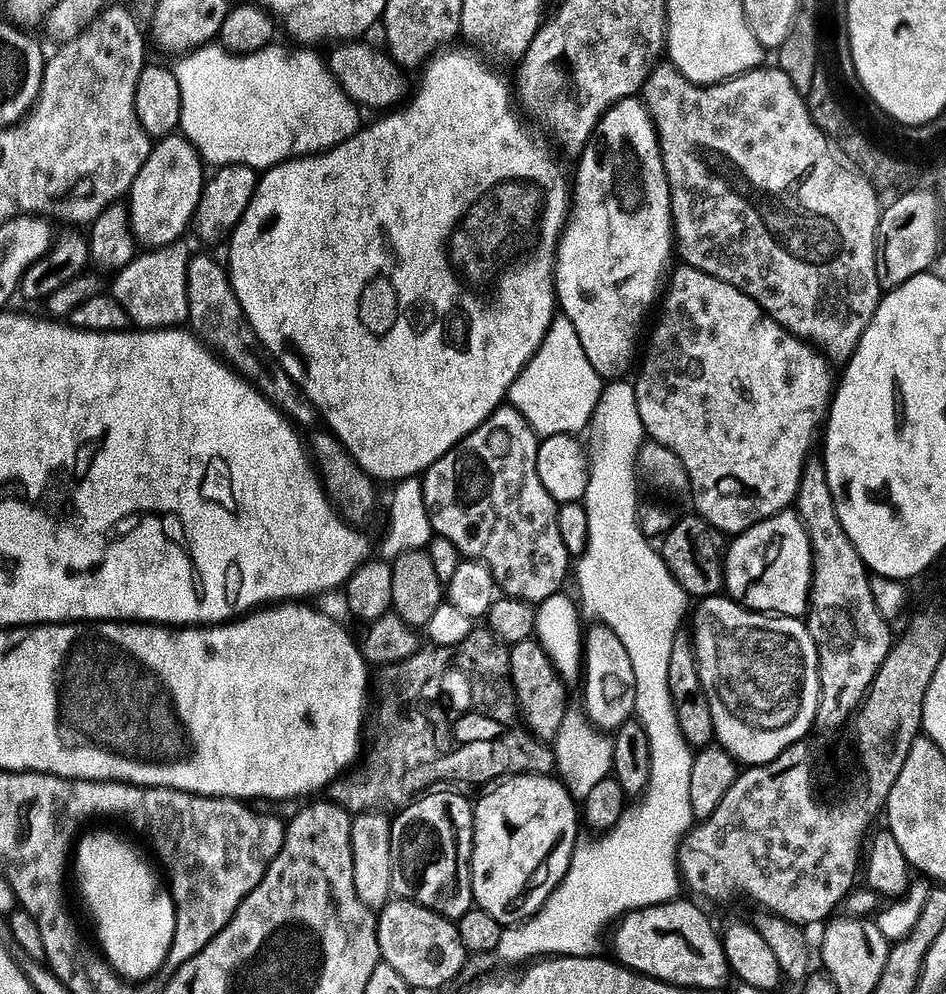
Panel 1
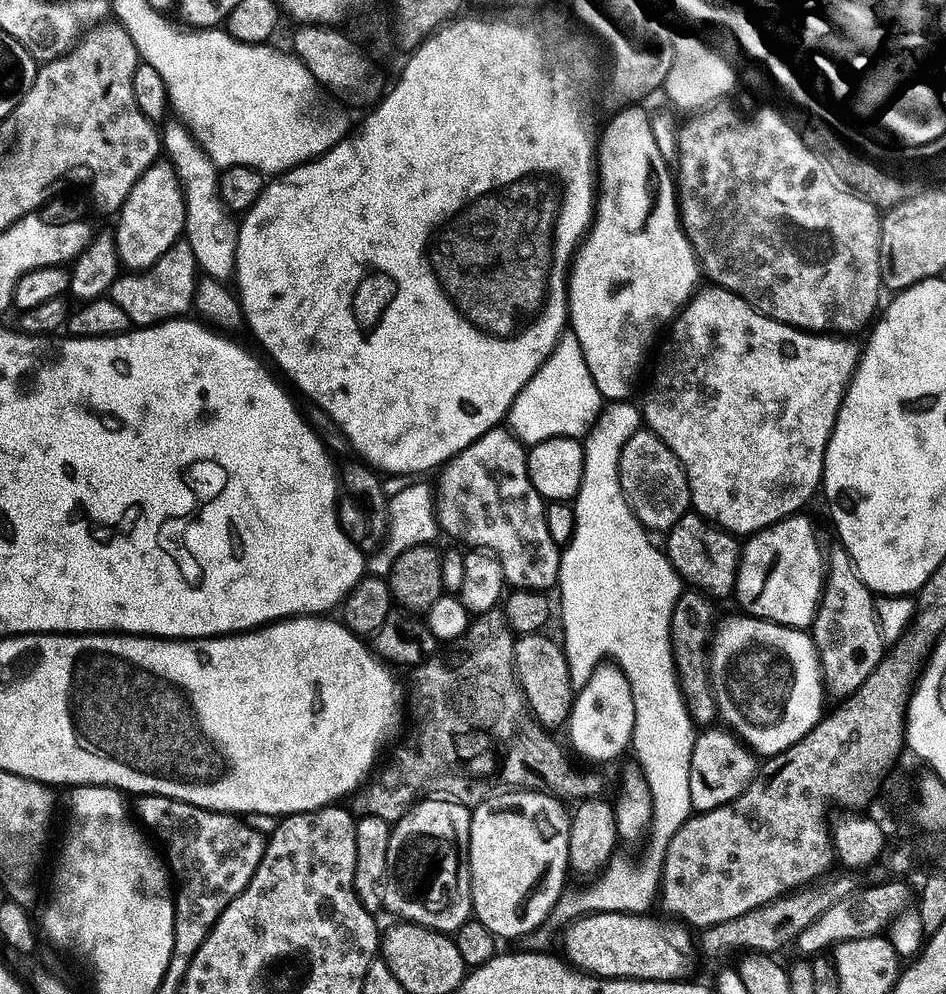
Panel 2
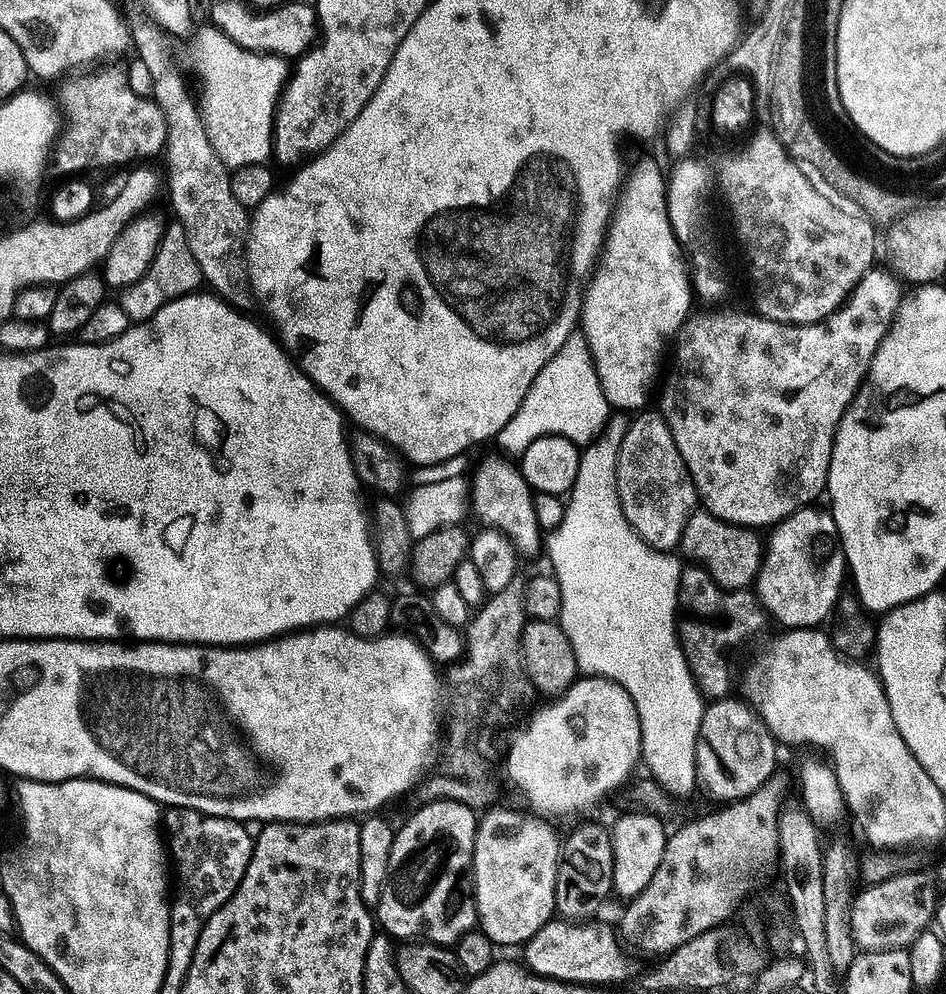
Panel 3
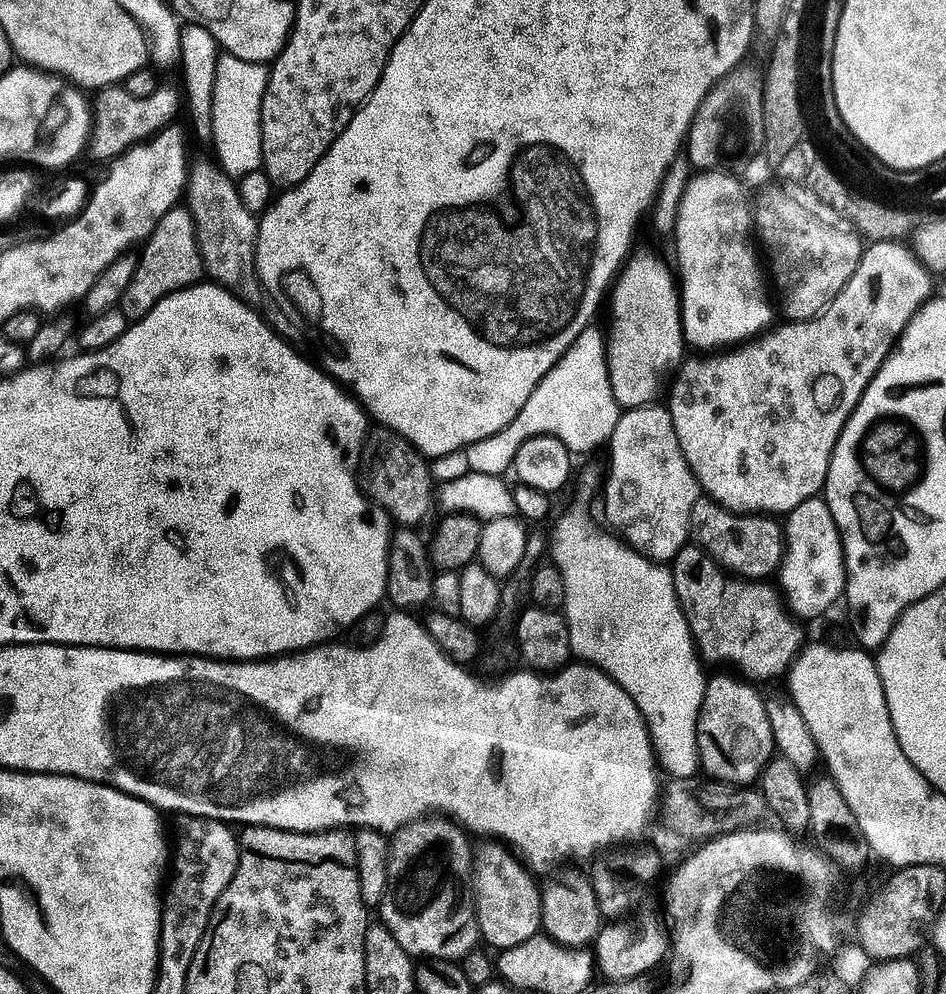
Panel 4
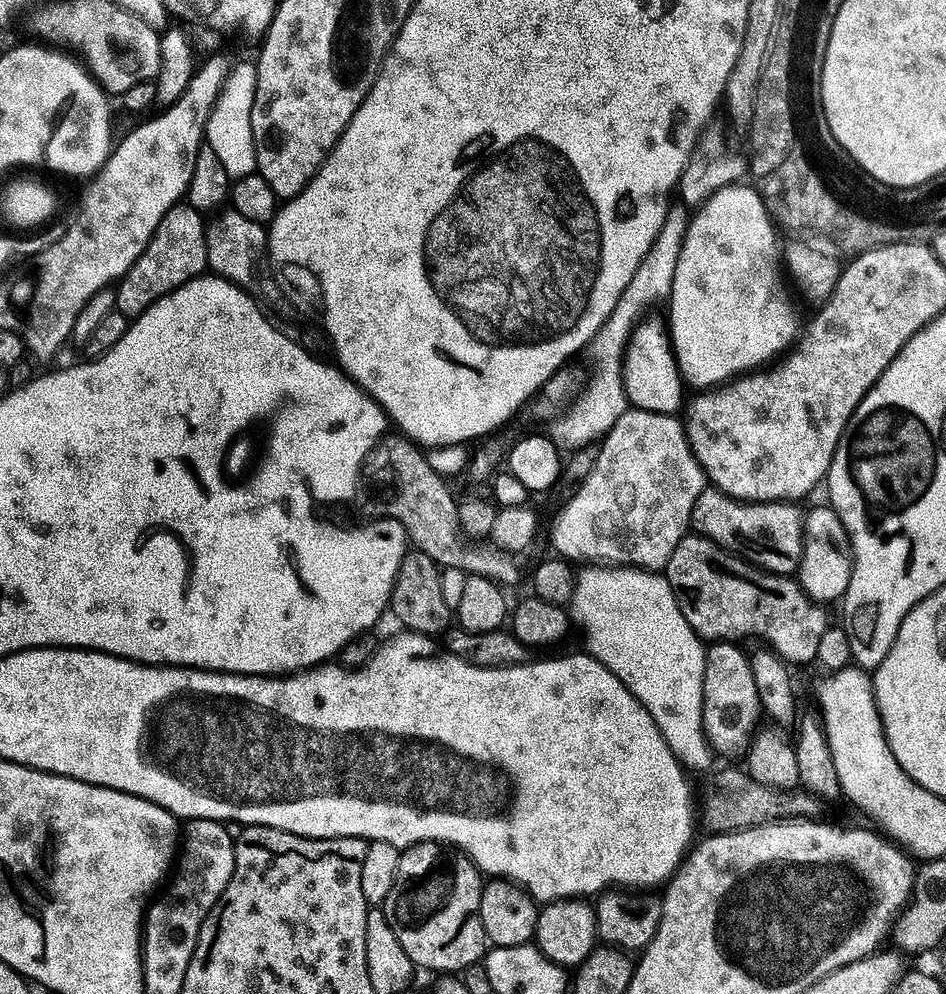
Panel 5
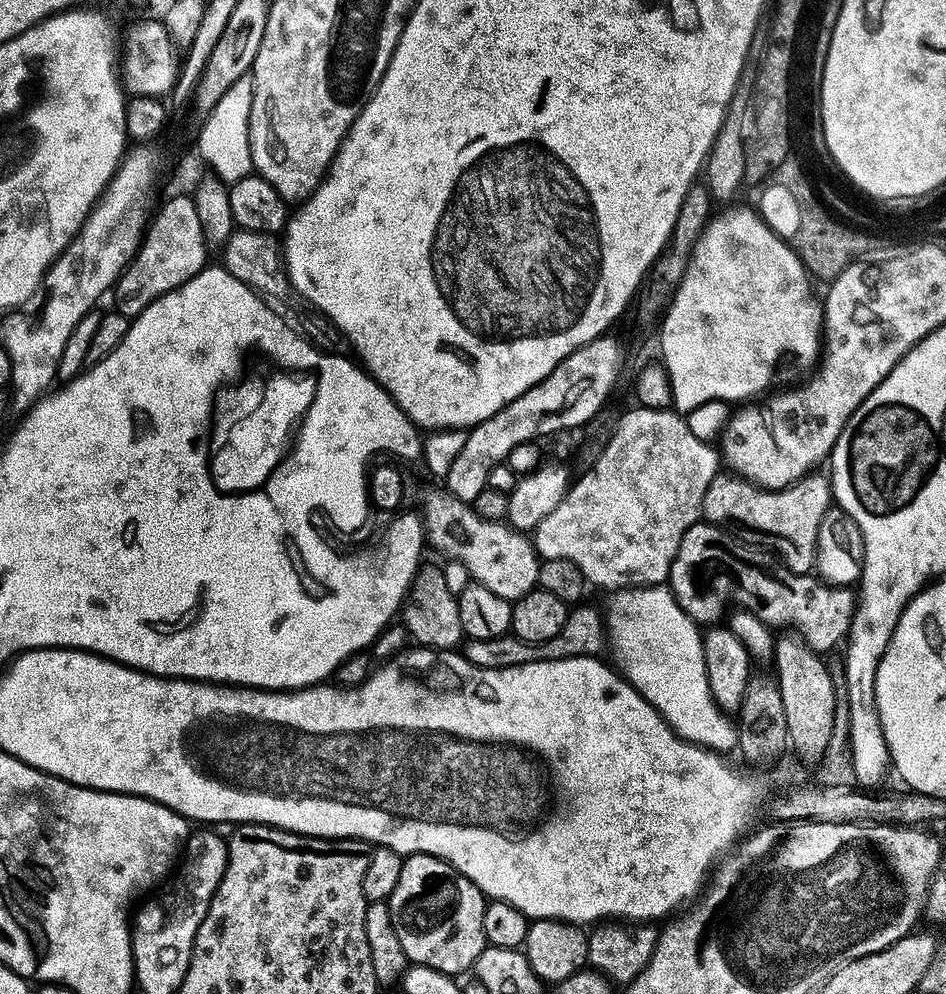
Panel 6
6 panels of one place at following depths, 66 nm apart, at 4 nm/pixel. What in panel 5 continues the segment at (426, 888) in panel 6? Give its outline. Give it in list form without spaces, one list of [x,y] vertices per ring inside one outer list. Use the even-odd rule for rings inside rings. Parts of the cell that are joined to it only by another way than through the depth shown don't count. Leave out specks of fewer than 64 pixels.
[[[415,844],[401,851],[398,878],[382,910],[417,969],[463,974],[488,955],[489,945],[479,935],[464,932],[468,919],[480,911],[485,887],[485,877],[471,858],[447,844]]]

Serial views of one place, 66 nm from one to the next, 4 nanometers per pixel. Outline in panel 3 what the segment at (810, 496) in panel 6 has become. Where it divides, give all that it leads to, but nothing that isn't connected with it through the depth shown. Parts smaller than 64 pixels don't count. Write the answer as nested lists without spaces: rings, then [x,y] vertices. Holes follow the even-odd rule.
[[[707,510],[692,513],[690,522],[686,522],[686,530],[682,534],[679,546],[681,553],[689,556],[693,565],[705,568],[727,592],[742,592],[751,589],[764,565],[766,540],[757,529],[743,528],[725,520],[719,520]]]

